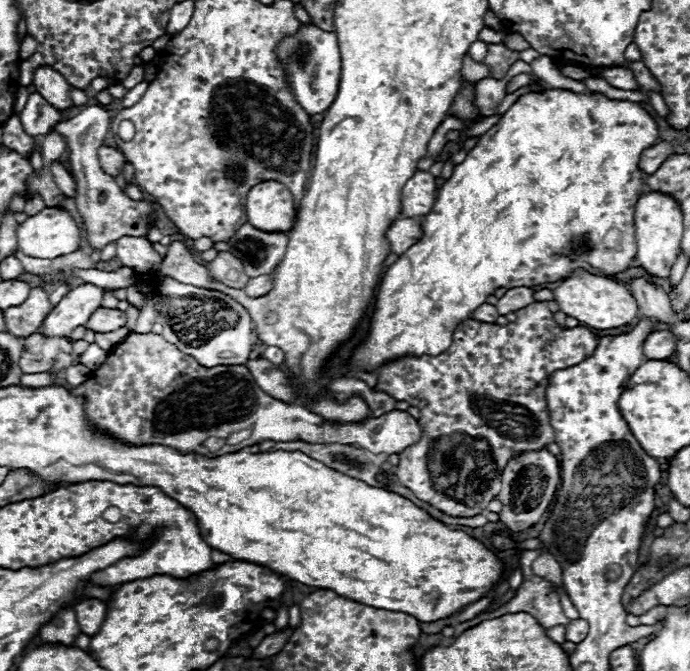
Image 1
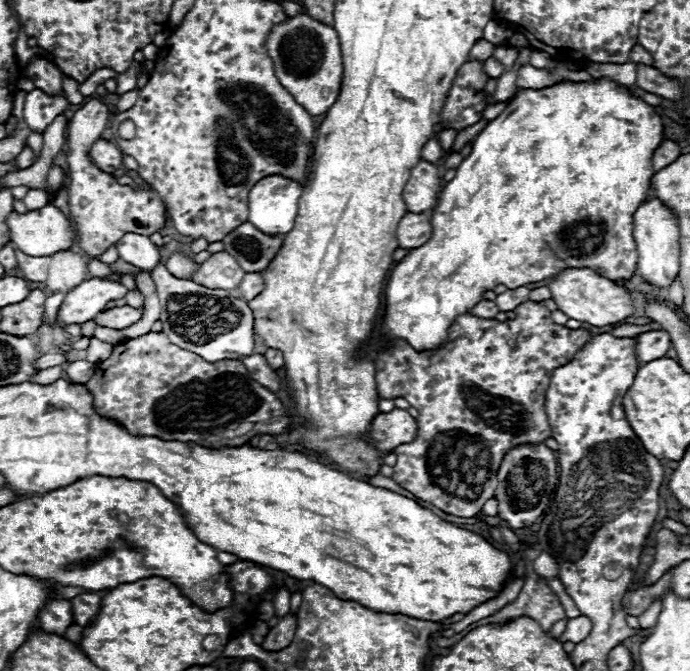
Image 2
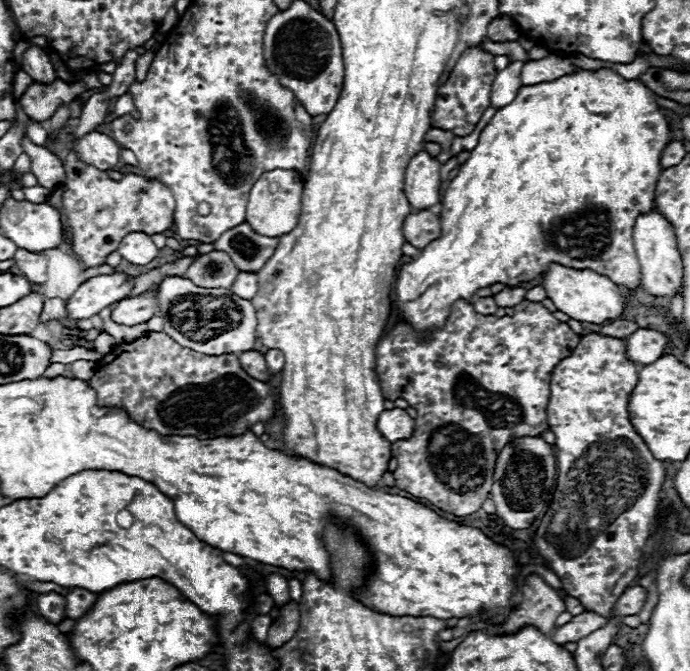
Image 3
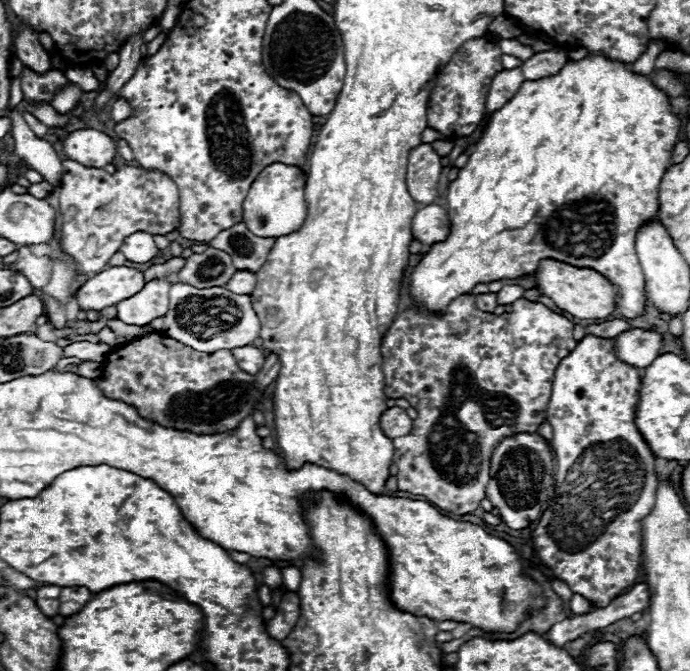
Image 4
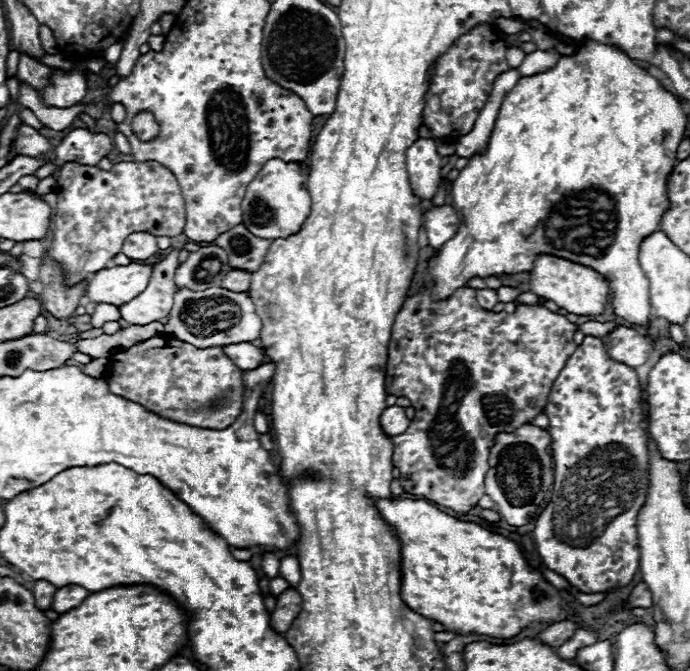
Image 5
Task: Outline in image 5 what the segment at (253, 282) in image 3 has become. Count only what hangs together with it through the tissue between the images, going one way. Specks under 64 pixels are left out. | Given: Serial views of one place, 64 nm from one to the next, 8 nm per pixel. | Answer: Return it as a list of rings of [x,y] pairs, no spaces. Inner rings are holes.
[[[232,268],[230,274],[226,274],[226,278],[220,282],[220,286],[226,288],[226,290],[230,290],[230,292],[248,292],[248,288],[250,288],[250,276],[252,274],[246,272],[246,270]]]

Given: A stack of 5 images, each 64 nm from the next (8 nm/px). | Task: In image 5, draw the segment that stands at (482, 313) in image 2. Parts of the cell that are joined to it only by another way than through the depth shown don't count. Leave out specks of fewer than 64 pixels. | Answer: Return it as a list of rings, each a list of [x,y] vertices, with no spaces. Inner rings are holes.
[[[482,288],[482,290],[478,290],[476,300],[478,300],[478,304],[480,304],[482,308],[492,310],[492,308],[494,308],[494,304],[498,302],[498,292],[496,292],[496,290],[492,290],[492,288]]]

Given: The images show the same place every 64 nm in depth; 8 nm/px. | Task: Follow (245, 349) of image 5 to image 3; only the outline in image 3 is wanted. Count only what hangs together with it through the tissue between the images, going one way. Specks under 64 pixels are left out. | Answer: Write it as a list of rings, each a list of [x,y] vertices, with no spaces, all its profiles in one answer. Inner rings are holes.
[[[246,350],[242,354],[238,354],[240,366],[258,380],[266,380],[268,378],[268,370],[266,370],[266,362],[264,362],[264,354],[258,350]]]

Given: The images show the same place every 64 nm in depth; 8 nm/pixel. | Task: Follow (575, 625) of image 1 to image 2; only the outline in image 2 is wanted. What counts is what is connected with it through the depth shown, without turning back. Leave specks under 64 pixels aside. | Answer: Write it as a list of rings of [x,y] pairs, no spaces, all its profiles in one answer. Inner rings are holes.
[[[578,616],[578,618],[570,618],[566,630],[562,632],[562,636],[558,638],[558,642],[580,642],[582,638],[586,638],[590,634],[590,618],[586,616]]]

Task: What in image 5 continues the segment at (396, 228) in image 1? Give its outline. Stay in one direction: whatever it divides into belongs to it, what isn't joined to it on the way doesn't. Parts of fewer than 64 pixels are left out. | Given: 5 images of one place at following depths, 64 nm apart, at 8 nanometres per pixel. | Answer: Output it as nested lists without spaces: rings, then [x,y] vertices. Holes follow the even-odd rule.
[[[440,206],[424,216],[424,226],[428,232],[428,244],[440,248],[448,242],[460,228],[460,216],[454,206]]]

